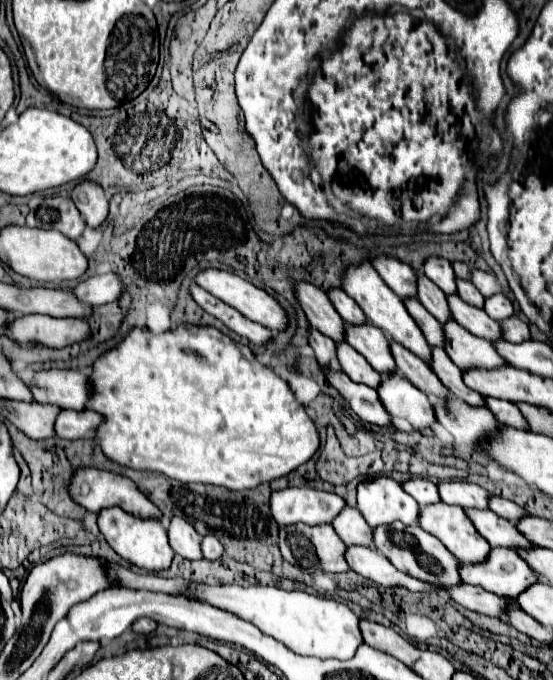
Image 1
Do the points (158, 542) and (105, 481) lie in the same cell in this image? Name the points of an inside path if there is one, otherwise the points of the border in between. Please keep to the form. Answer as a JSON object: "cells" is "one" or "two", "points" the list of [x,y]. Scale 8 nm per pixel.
{"cells":"two","points":[[98,514],[102,509],[108,507],[121,507],[124,511],[126,511],[126,513],[131,513],[136,517],[155,517],[160,520]]}

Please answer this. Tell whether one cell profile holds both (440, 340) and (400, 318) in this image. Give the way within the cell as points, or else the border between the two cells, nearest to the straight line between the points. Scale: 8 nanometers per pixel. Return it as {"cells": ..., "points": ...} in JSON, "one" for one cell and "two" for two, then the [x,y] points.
{"cells":"two","points":[[404,300],[406,309],[411,313],[414,321],[420,326],[424,337],[433,348]]}

